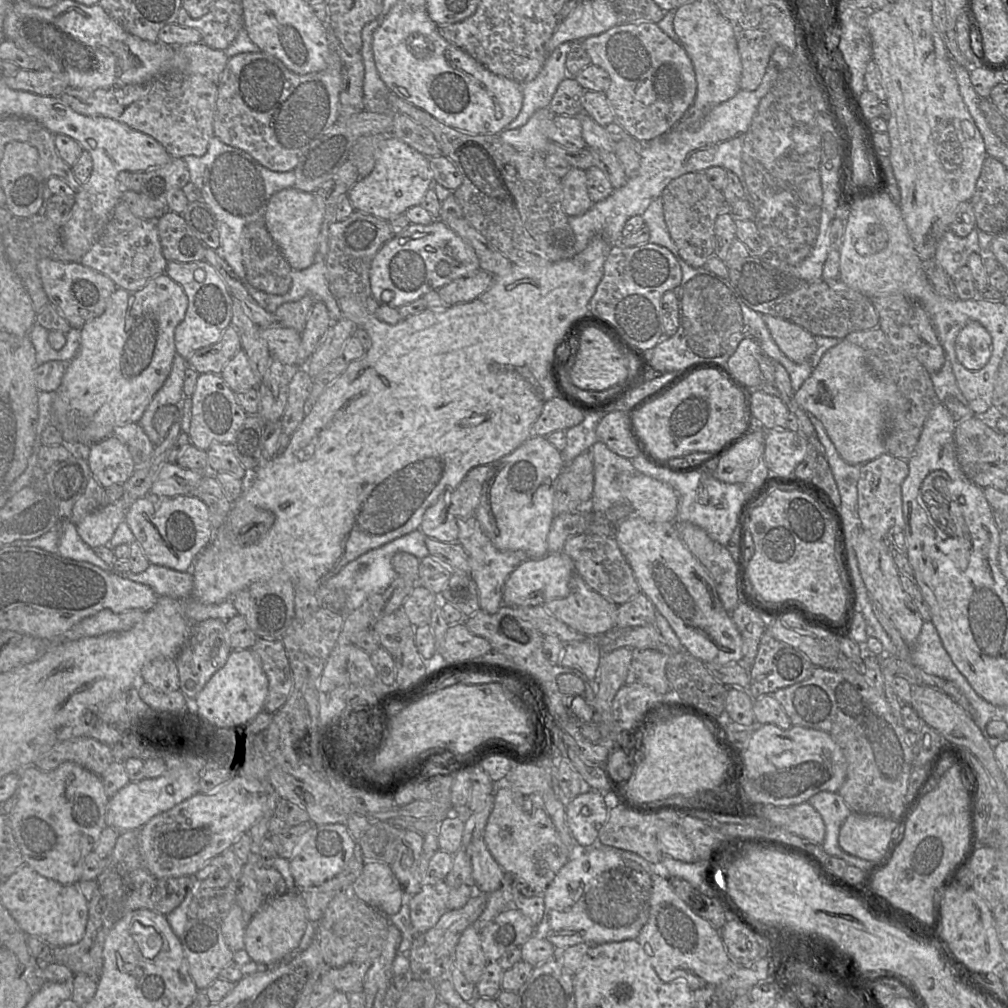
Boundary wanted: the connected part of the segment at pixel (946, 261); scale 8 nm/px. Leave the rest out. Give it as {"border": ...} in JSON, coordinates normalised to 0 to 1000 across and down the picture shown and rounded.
{"border":[[[966,226],[958,235],[950,235],[939,228],[933,236],[929,245],[928,261],[943,275],[948,269],[959,262],[963,252],[976,252],[970,240],[971,227]]]}

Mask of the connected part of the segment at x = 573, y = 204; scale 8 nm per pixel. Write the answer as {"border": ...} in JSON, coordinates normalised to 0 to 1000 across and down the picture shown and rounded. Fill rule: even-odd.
{"border":[[[567,167],[558,177],[558,206],[564,214],[572,214],[583,209],[588,200],[582,188],[581,169]]]}

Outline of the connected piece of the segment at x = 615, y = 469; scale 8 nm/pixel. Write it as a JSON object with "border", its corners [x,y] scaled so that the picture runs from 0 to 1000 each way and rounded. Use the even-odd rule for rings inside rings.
{"border":[[[592,438],[586,443],[589,461],[589,487],[585,506],[599,509],[612,500],[619,500],[623,478],[633,469],[627,456],[606,447]]]}

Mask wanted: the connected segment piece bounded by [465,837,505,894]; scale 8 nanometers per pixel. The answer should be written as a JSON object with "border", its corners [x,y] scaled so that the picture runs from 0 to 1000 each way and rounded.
{"border":[[[480,831],[468,832],[461,844],[466,849],[472,883],[480,887],[494,883],[498,879],[501,864],[485,845]]]}

